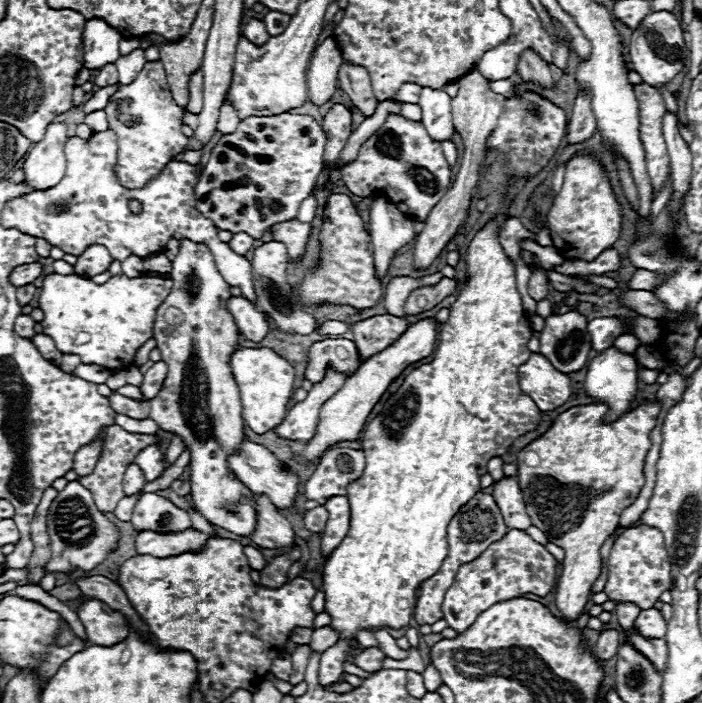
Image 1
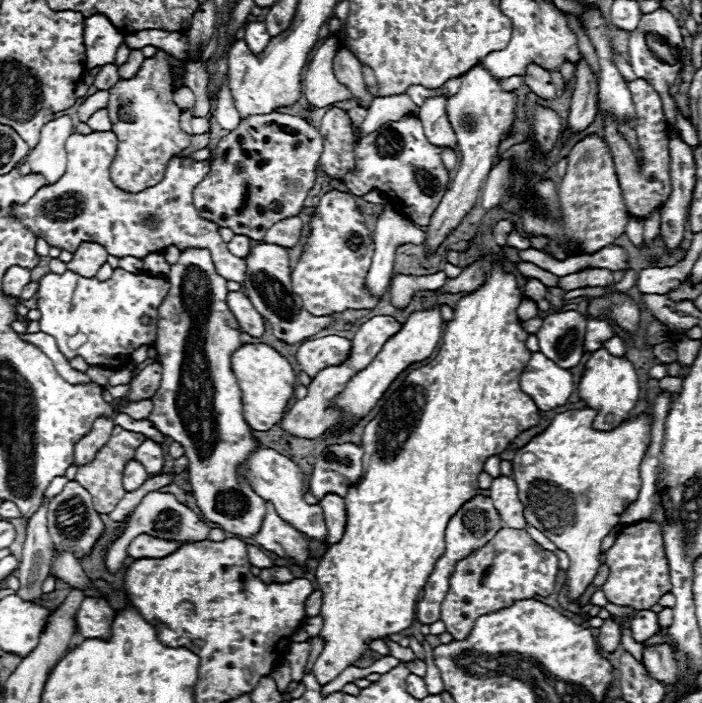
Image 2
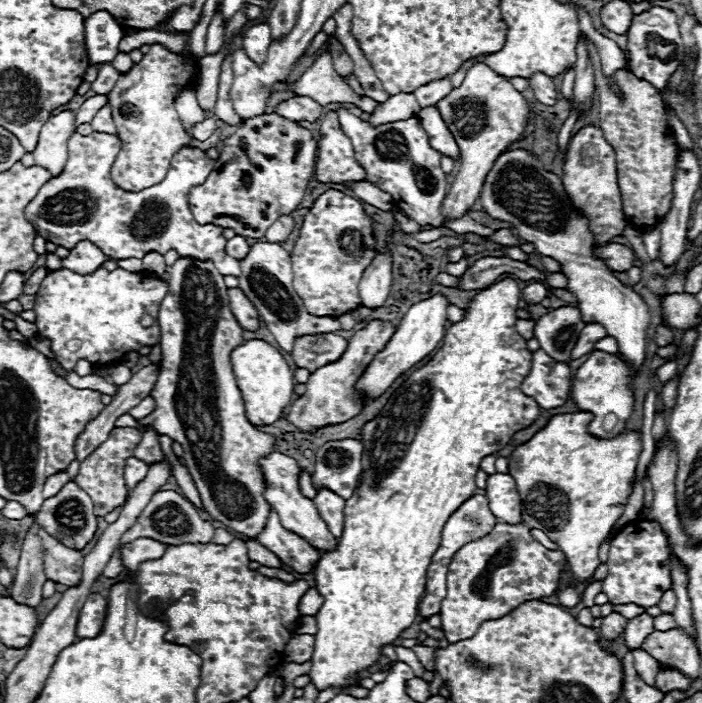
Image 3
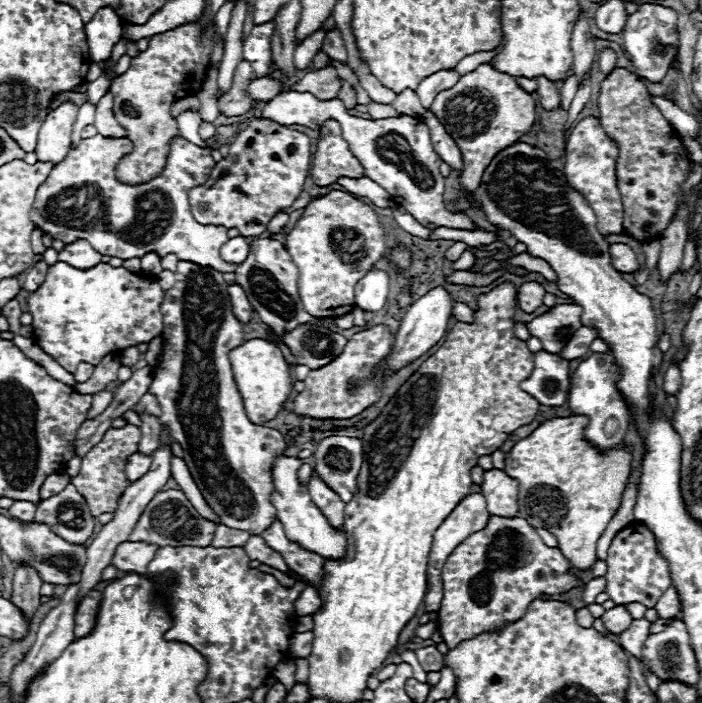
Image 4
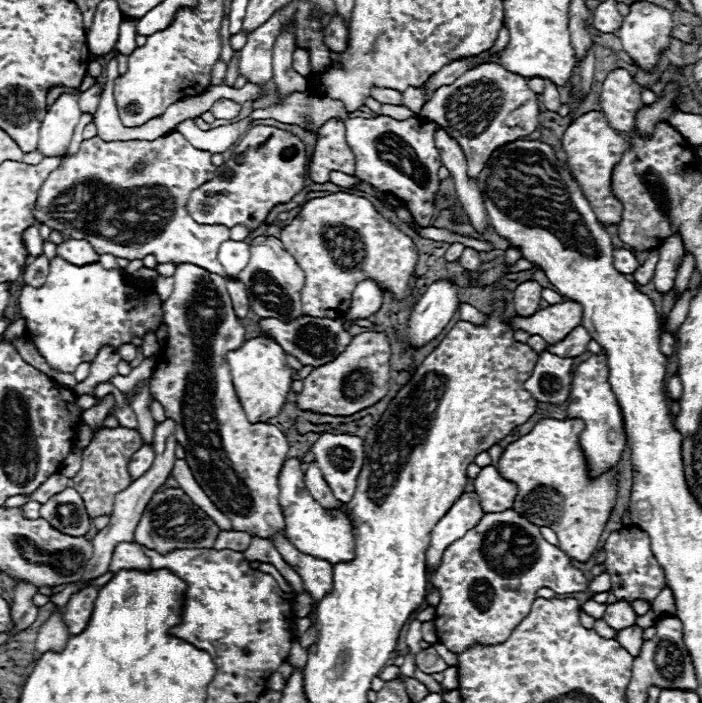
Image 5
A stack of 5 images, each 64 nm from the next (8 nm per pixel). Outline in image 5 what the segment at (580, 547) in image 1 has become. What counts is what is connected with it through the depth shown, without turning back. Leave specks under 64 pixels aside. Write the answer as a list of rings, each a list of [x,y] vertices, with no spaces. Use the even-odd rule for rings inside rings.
[[[544,418],[526,436],[518,438],[516,442],[512,442],[504,448],[500,462],[498,462],[498,468],[506,480],[512,480],[518,486],[518,494],[516,494],[512,508],[520,516],[530,520],[532,524],[552,528],[560,540],[560,550],[564,550],[574,560],[586,562],[592,556],[592,552],[598,544],[598,538],[600,538],[600,534],[608,522],[610,510],[614,506],[616,470],[604,474],[596,482],[590,482],[588,470],[586,470],[586,460],[584,460],[584,454],[580,450],[580,444],[578,444],[582,430],[584,430],[584,422],[576,420],[576,418],[574,420]]]

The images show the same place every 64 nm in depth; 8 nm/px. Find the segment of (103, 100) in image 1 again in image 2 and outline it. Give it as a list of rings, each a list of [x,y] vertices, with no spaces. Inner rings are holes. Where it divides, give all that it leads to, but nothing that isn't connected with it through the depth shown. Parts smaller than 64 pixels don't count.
[[[98,90],[96,94],[88,96],[78,108],[80,122],[86,122],[88,116],[92,116],[92,112],[98,112],[100,108],[106,108],[106,106],[108,106],[108,92],[106,90]]]

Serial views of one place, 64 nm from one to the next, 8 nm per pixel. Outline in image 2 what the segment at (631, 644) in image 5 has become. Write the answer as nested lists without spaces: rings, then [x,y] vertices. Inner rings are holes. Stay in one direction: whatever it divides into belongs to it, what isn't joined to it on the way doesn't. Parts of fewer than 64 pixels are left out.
[[[652,610],[636,612],[636,616],[630,622],[630,630],[632,630],[632,638],[636,642],[646,642],[652,634],[660,632],[660,628],[658,628],[658,614],[654,614]]]

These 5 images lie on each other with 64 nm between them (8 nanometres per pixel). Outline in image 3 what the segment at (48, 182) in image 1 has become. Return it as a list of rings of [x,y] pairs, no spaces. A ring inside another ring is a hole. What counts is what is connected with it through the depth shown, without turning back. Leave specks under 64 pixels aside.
[[[62,110],[52,114],[40,130],[40,140],[32,152],[38,166],[44,166],[52,176],[60,174],[68,158],[68,140],[74,134],[74,112]]]

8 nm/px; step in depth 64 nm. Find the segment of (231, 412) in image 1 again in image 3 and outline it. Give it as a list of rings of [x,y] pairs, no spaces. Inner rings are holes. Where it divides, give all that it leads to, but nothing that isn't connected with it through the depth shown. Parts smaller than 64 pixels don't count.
[[[180,258],[168,270],[168,296],[164,296],[158,312],[162,360],[160,376],[156,380],[156,388],[152,390],[156,410],[144,418],[144,424],[150,422],[160,434],[166,434],[182,444],[186,468],[200,492],[206,514],[222,522],[224,528],[228,528],[230,532],[240,532],[246,538],[256,538],[264,530],[272,510],[264,498],[266,480],[260,468],[260,460],[276,450],[276,438],[246,420],[242,394],[236,386],[230,364],[230,352],[244,342],[242,328],[230,312],[224,276],[214,268],[210,260],[202,262],[194,258]]]

